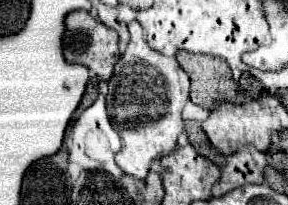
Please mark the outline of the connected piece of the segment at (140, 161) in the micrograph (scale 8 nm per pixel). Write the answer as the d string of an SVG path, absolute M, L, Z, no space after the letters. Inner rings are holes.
M138 22L128 24L130 44L114 68L108 86L108 114L122 138L122 150L116 154L116 164L124 174L138 180L148 176L150 164L176 148L176 140L184 130L182 108L190 100L188 74L178 66L176 58L166 56L166 70L162 68L160 52L152 50L142 34Z

